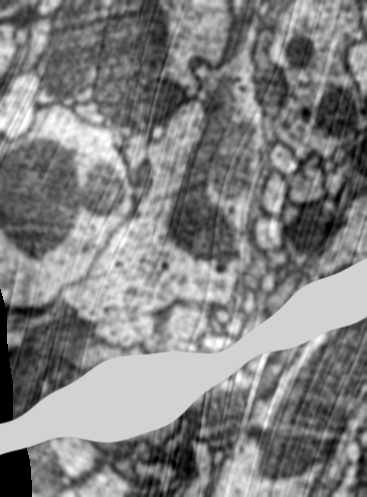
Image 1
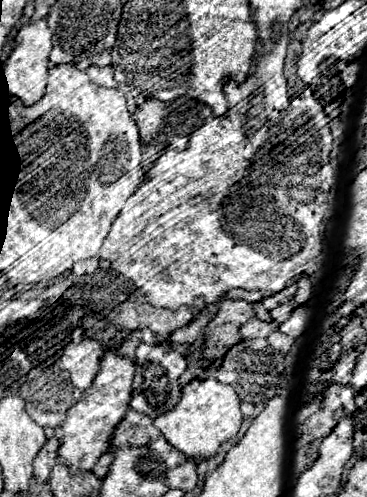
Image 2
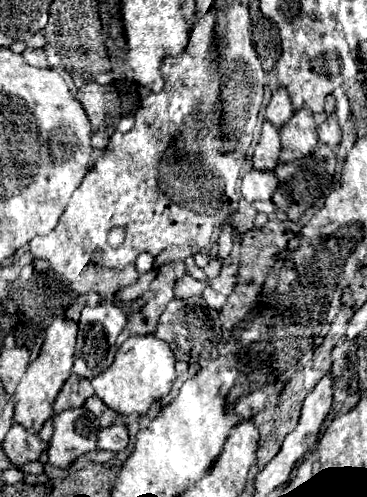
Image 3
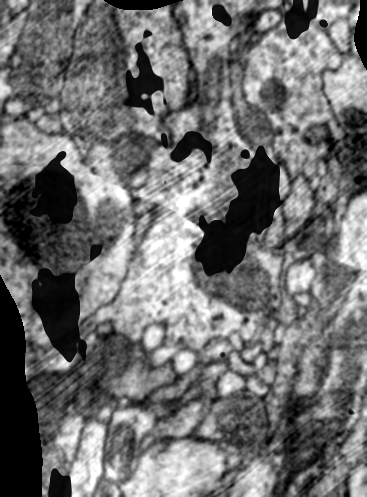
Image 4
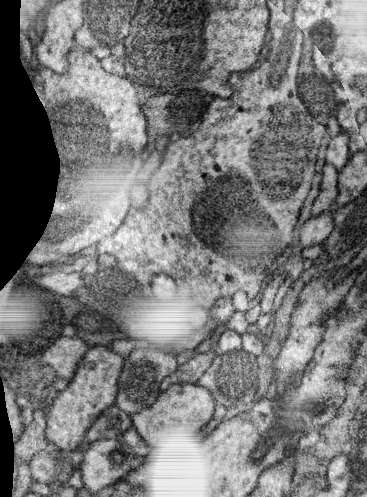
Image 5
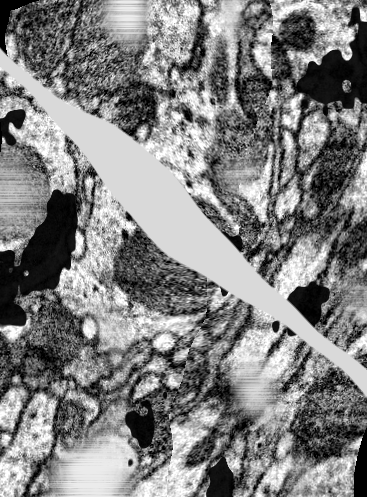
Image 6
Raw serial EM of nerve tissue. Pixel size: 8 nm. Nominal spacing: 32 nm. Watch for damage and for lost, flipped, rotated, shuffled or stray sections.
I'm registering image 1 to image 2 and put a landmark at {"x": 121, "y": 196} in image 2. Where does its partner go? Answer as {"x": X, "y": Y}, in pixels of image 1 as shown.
{"x": 109, "y": 229}

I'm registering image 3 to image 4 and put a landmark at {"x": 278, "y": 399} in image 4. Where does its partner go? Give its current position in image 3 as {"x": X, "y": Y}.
{"x": 236, "y": 311}

